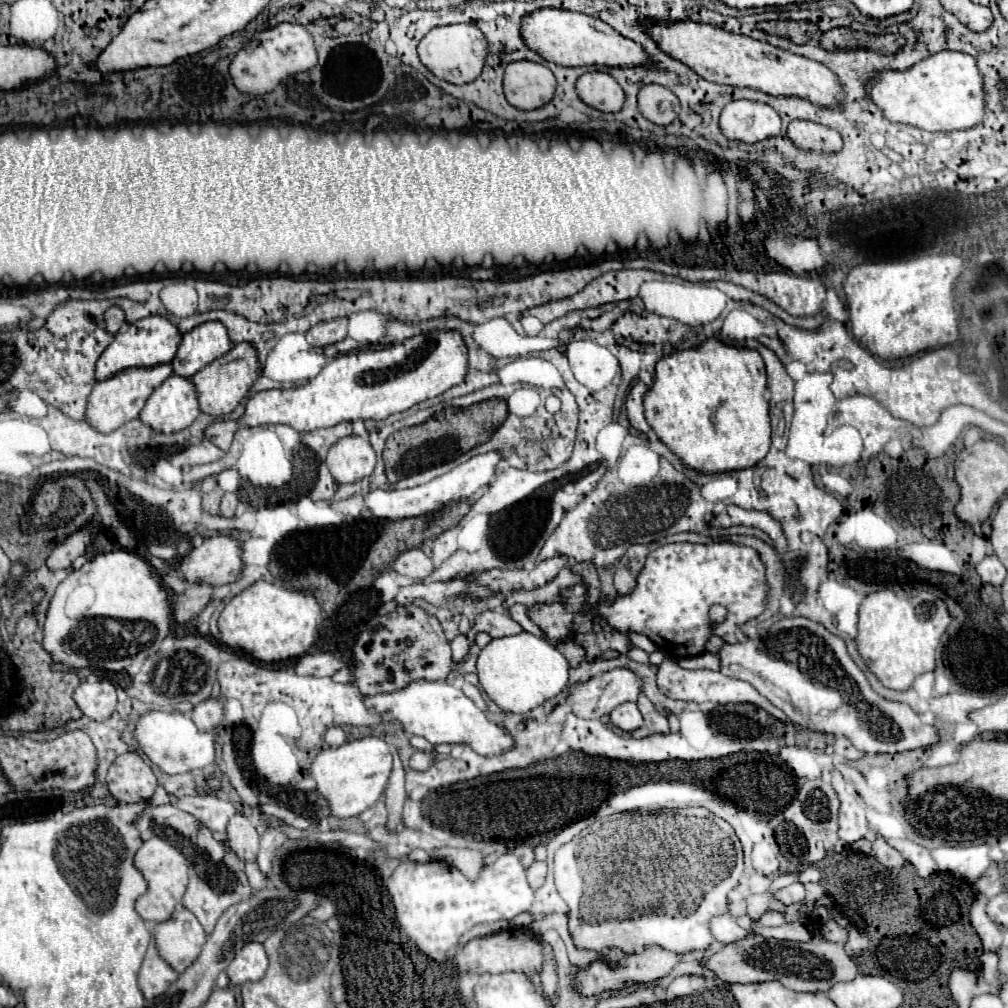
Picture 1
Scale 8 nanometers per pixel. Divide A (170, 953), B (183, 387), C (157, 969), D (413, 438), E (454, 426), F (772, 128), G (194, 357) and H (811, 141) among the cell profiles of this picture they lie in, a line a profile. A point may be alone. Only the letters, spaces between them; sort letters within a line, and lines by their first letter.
A
B
C
D E
F
G
H

